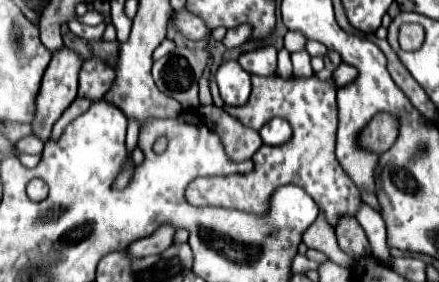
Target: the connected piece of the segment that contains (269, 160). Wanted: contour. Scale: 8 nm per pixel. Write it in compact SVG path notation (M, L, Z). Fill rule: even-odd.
M252 75L252 95L242 107L224 107L232 117L236 117L242 125L260 129L274 117L282 117L292 125L292 139L278 147L262 145L254 159L254 171L248 175L228 175L228 177L202 177L190 183L186 197L194 205L220 205L220 207L236 207L242 211L250 211L262 215L268 209L268 199L274 189L280 185L298 185L302 187L326 213L330 225L336 225L342 215L356 215L360 205L360 191L348 175L344 175L336 155L336 117L332 107L324 107L320 113L320 105L328 105L328 85L332 81L320 81L316 75L310 79L282 79L274 77L258 77Z

